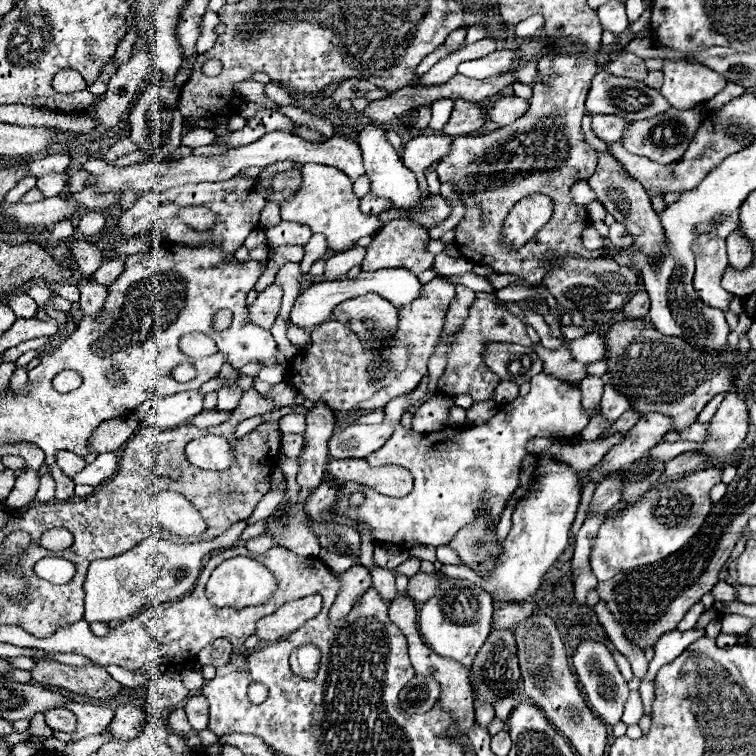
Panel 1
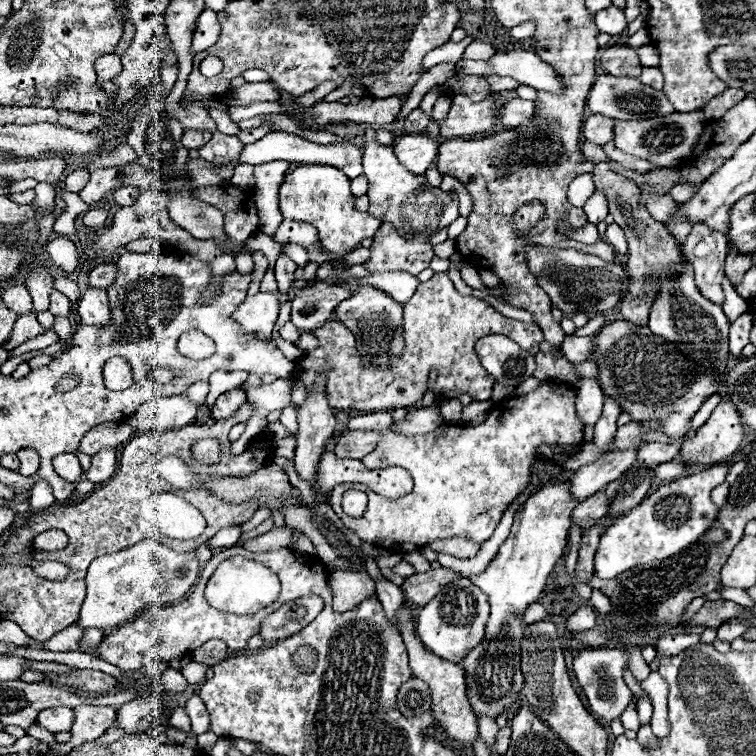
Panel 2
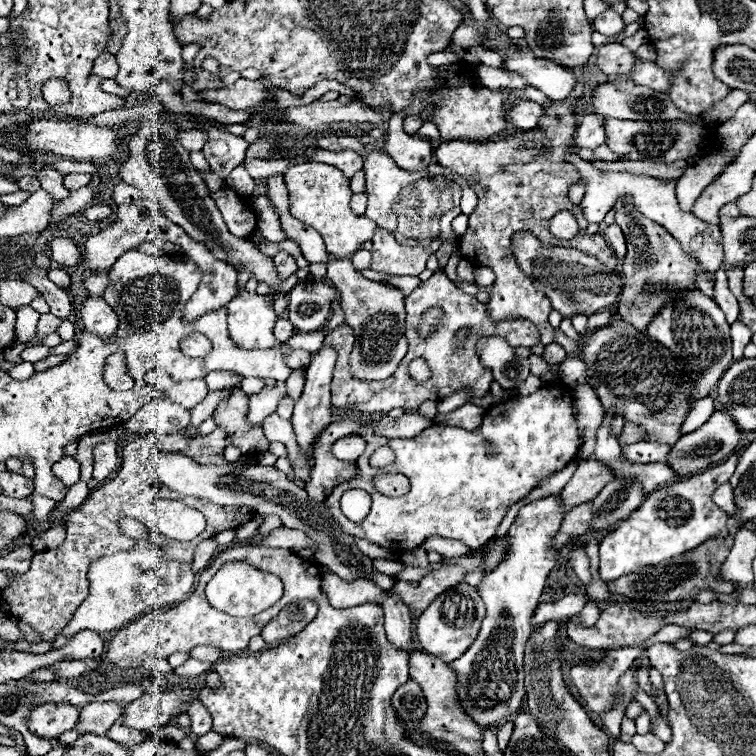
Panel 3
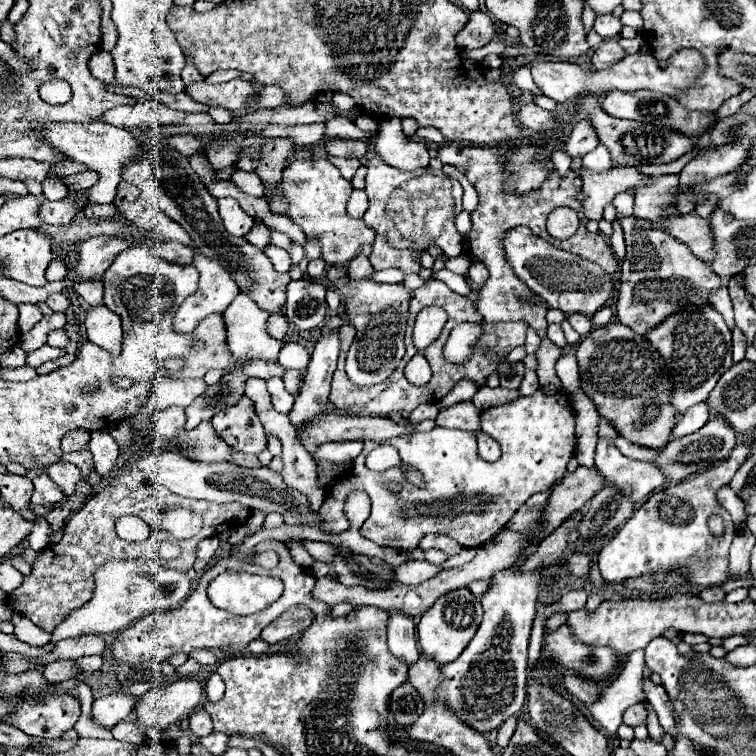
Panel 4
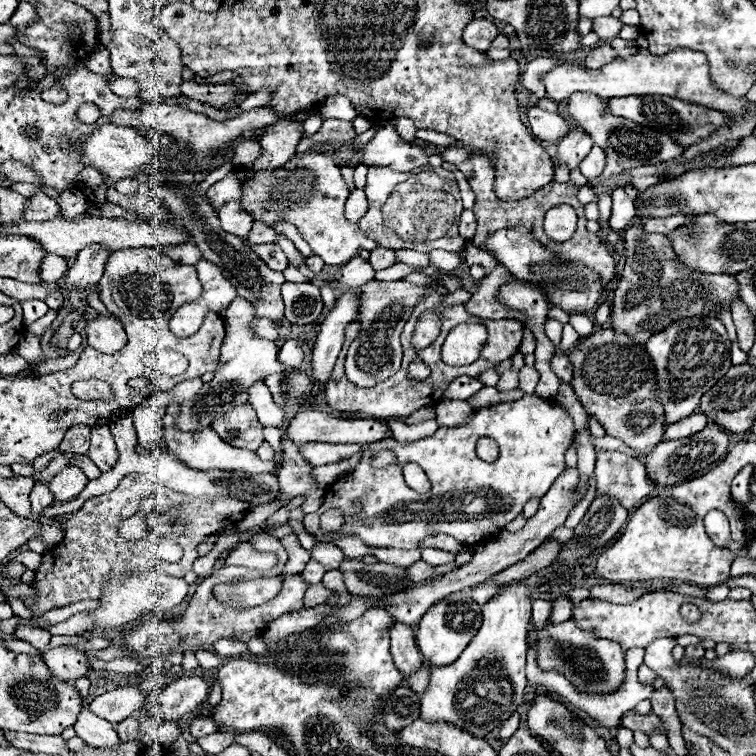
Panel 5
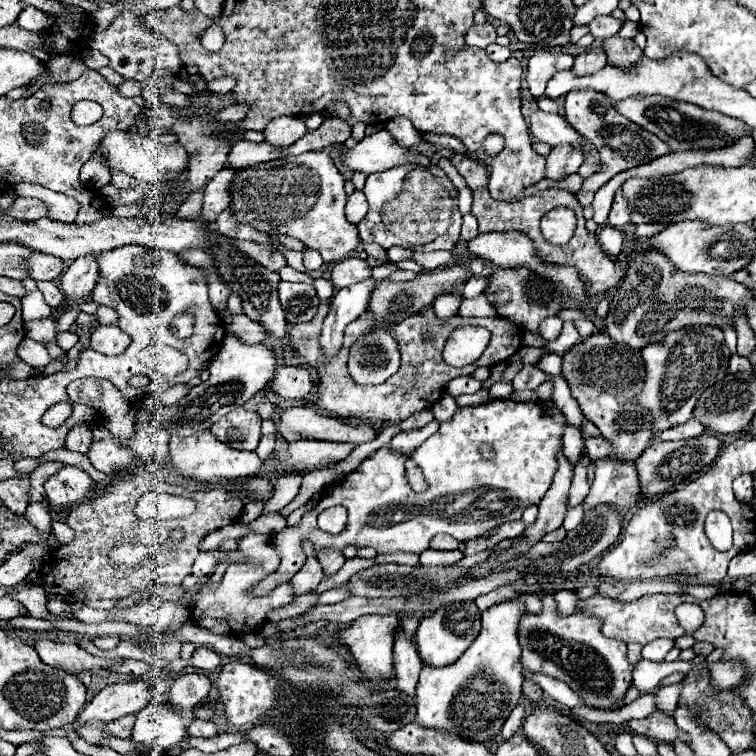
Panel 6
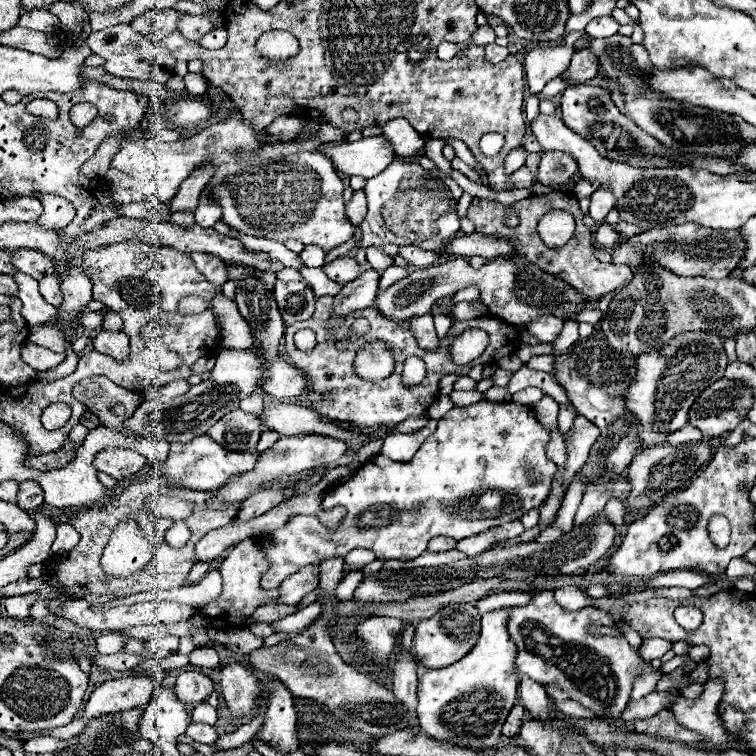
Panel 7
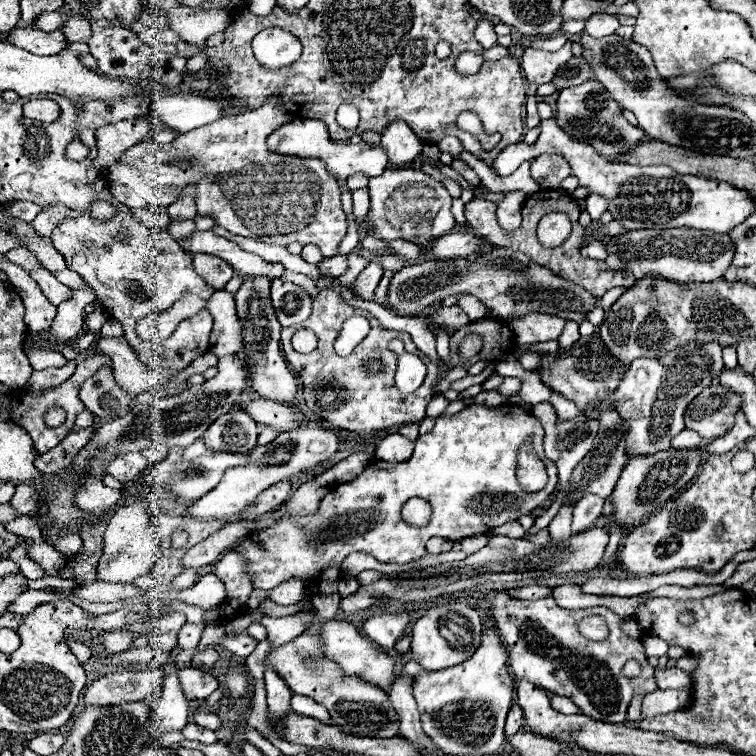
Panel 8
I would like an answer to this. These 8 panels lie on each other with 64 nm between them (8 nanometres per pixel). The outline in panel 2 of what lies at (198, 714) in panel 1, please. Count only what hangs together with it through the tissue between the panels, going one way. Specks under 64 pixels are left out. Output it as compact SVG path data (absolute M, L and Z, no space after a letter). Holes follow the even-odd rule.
M192 696L188 698L186 702L186 712L190 716L190 722L192 722L192 732L194 734L202 734L202 732L208 732L210 728L210 716L208 716L208 710L202 702L200 696Z

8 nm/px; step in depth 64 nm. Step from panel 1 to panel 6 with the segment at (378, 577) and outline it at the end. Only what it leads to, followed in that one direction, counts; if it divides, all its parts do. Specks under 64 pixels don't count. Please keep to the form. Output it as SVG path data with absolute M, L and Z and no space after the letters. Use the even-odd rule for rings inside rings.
M398 628L394 634L394 672L396 672L396 688L406 692L408 696L414 694L418 676L422 670L420 654L410 638L406 638L404 630Z

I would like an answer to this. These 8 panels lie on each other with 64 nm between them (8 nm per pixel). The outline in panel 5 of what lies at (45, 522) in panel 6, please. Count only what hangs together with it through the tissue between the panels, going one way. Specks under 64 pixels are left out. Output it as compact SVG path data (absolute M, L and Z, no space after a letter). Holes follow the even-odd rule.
M36 482L34 484L34 490L30 494L30 502L32 502L32 512L34 512L34 518L40 518L42 510L46 506L50 506L54 502L54 494L50 492L48 484L42 484L42 482Z

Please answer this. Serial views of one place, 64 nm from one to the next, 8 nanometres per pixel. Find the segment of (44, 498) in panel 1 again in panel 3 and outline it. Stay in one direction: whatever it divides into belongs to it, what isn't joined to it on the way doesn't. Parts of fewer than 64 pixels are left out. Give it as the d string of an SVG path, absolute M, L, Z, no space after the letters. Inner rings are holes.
M32 494L32 504L34 504L34 516L38 520L38 534L46 532L48 528L52 528L48 516L50 516L50 510L52 510L52 500L42 496L42 494Z

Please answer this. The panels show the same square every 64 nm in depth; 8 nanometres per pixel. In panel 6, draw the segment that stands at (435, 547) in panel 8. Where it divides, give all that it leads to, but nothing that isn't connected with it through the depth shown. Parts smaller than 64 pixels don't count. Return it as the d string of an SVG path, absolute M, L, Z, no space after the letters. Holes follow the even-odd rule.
M436 534L430 540L430 548L434 548L434 550L458 550L458 546L460 546L460 542L456 542L456 538L446 536L446 534Z

